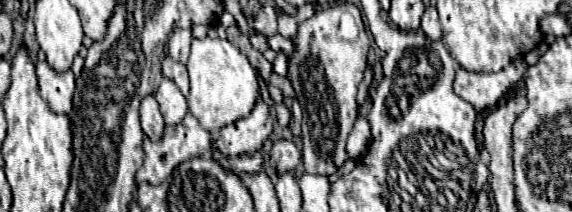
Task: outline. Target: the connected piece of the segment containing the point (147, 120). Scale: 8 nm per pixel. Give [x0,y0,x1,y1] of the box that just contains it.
[141,95,165,139]

